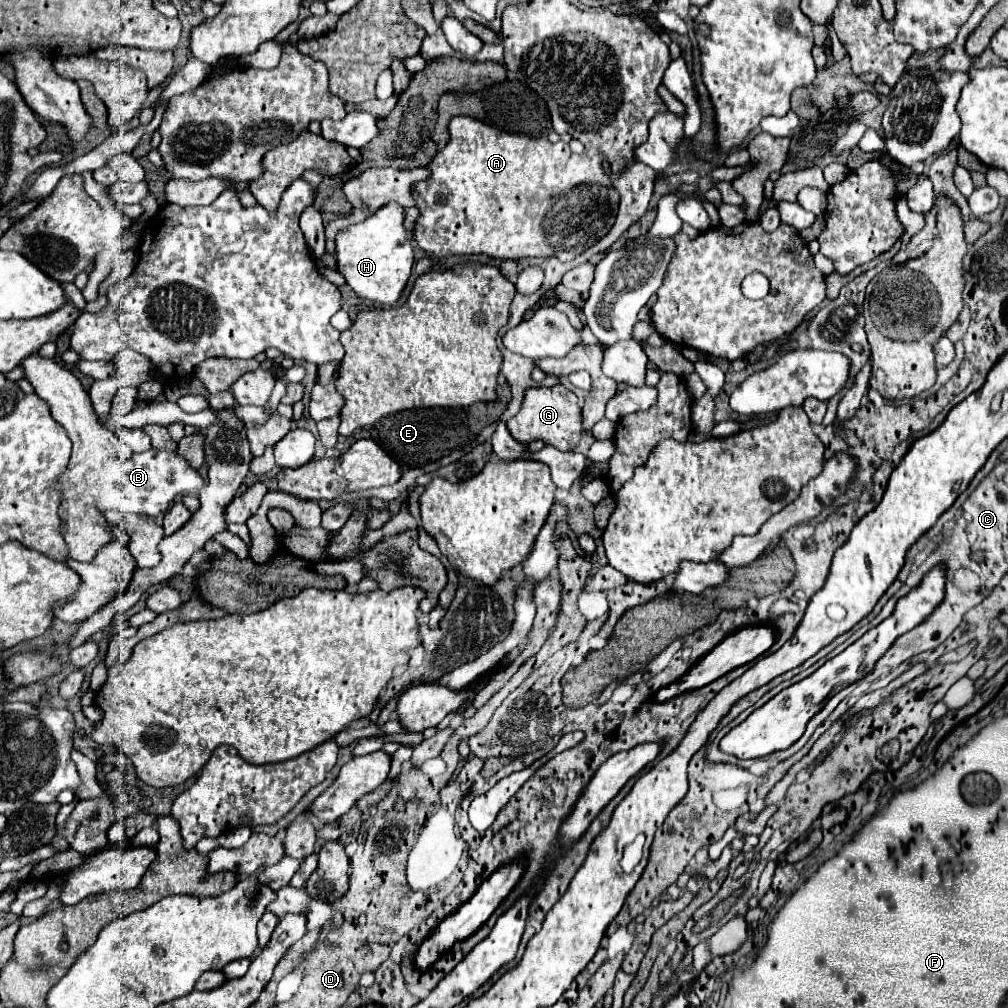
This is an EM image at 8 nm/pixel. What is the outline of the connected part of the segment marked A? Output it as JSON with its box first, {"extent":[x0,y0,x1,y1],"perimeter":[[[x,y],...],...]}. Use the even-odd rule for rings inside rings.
{"extent":[413,115,619,259],"perimeter":[[[457,115],[449,121],[449,143],[427,165],[429,179],[417,183],[419,217],[413,239],[431,257],[485,253],[501,259],[559,257],[575,259],[597,243],[615,223],[619,195],[601,169],[601,155],[573,153],[567,143],[551,143],[529,135],[511,135],[473,117]]]}

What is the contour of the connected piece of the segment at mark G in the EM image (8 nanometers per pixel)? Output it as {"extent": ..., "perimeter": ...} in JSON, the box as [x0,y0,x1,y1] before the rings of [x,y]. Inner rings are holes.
{"extent":[507,385,583,451],"perimeter":[[[563,385],[529,387],[529,391],[525,391],[521,411],[507,421],[507,429],[521,443],[543,439],[547,445],[553,445],[559,451],[573,451],[579,445],[579,439],[583,435],[579,399],[573,391],[569,391]]]}

